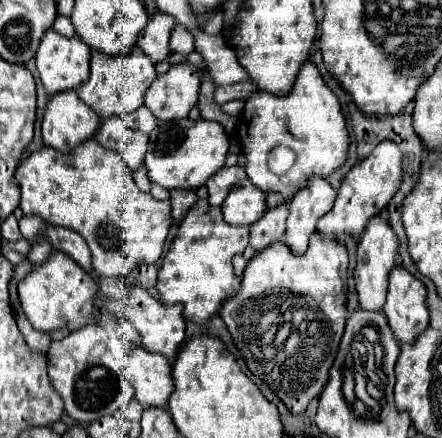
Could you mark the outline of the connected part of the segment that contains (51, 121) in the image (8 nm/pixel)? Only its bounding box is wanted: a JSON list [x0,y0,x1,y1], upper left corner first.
[41,90,99,154]

